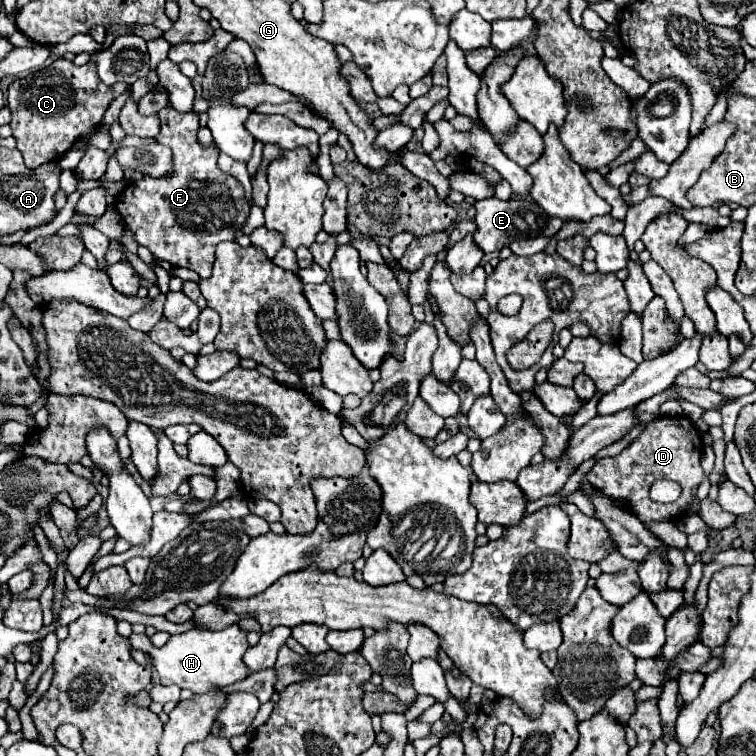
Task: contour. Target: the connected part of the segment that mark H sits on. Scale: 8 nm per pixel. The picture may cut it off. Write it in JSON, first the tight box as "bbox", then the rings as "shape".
{"bbox":[129,624,249,694],"shape":[[[237,624],[225,628],[225,630],[189,630],[185,634],[171,636],[165,646],[155,648],[151,646],[149,638],[145,634],[131,634],[129,642],[133,648],[143,650],[151,656],[151,664],[159,674],[161,684],[177,684],[181,688],[191,690],[193,694],[207,694],[213,688],[229,686],[237,680],[243,680],[247,676],[243,654],[249,648],[247,644],[247,632],[243,632]]]}

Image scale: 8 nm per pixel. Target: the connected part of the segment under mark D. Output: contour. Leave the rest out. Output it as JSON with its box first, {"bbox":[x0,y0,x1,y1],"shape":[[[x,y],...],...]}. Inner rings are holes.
{"bbox":[587,416,703,522],"shape":[[[659,416],[653,422],[649,422],[645,430],[621,454],[611,458],[601,458],[587,474],[587,480],[599,492],[617,498],[621,502],[627,502],[631,512],[641,522],[679,520],[685,516],[691,494],[703,480],[703,468],[699,456],[701,450],[703,450],[701,434],[687,416]],[[659,478],[669,478],[679,482],[681,496],[673,504],[657,504],[649,498],[649,488]]]}

